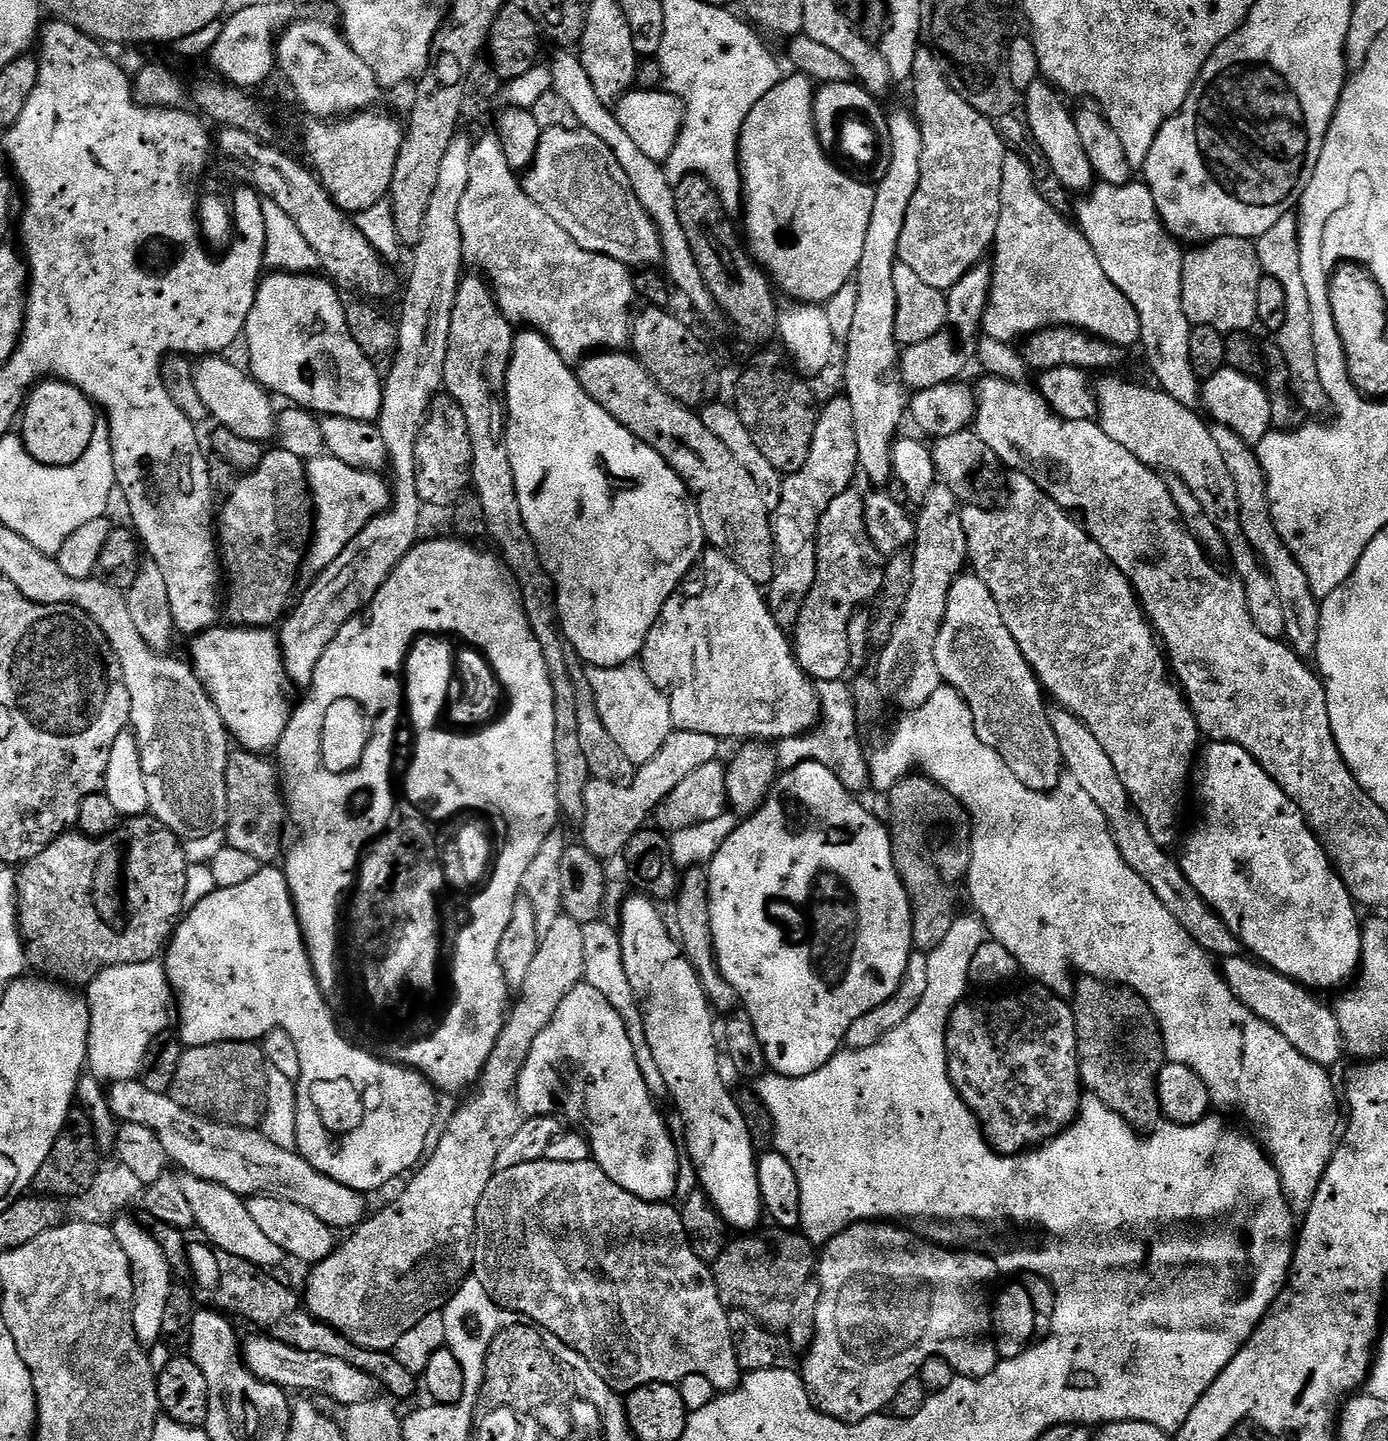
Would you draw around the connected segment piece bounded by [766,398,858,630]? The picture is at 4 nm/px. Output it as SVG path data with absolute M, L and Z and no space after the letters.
M846 398L832 400L828 405L819 409L817 428L814 430L813 442L810 446L809 457L806 464L792 475L783 477L780 489L782 498L776 508L771 509L772 545L776 548L776 561L774 562L774 578L767 585L766 599L768 609L777 625L784 630L791 629L796 623L800 608L810 594L816 581L816 535L820 529L822 514L838 498L838 494L849 491L853 487L852 475L858 472L858 446L856 445L856 431L852 425L852 411L850 402Z

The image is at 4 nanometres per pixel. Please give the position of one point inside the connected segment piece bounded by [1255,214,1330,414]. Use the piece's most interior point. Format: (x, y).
(1278, 251)

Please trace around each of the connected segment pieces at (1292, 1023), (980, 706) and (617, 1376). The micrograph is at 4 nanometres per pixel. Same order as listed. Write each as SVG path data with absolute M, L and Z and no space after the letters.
M1244 954L1223 957L1222 975L1242 1006L1274 1026L1274 1030L1281 1032L1286 1042L1310 1062L1331 1069L1332 1064L1339 1062L1340 1055L1345 1055L1344 1040L1340 1037L1340 1027L1333 1011L1319 1004L1309 989Z
M975 574L955 577L948 589L948 605L934 646L934 662L941 681L953 688L970 706L978 738L982 738L990 750L1000 755L1014 778L1035 792L1047 792L1055 788L1062 775L1062 761L1058 738L1048 721L1045 693L1022 650L1018 650L1018 642L1014 642L1010 630L1006 630L1006 622L1002 622L1002 614L998 614L998 602L994 602L990 590L986 590Z
M591 1158L582 1162L542 1159L526 1162L526 1166L513 1166L510 1170L502 1170L493 1175L476 1207L471 1275L482 1284L493 1303L500 1305L508 1314L517 1312L520 1315L517 1317L527 1318L549 1337L552 1335L554 1339L561 1340L570 1351L577 1352L592 1367L591 1375L595 1379L601 1380L617 1394L627 1394L636 1388L644 1388L647 1384L679 1385L680 1380L690 1374L702 1374L702 1378L706 1378L706 1382L710 1382L717 1393L730 1392L740 1383L742 1371L735 1362L735 1352L729 1336L729 1309L720 1299L711 1267L700 1260L698 1254L694 1254L680 1221L679 1211L675 1207L671 1208L672 1206L668 1202L643 1200L622 1190L622 1186L615 1184Z

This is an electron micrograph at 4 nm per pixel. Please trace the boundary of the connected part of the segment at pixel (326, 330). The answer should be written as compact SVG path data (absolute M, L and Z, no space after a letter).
M276 270L265 275L256 287L256 297L242 337L243 343L248 343L247 367L251 379L269 393L285 396L289 405L305 408L321 417L341 416L376 422L380 418L384 397L382 376L376 373L377 365L368 359L348 333L344 313L346 304L340 301L339 295L341 293L327 279L316 274Z

